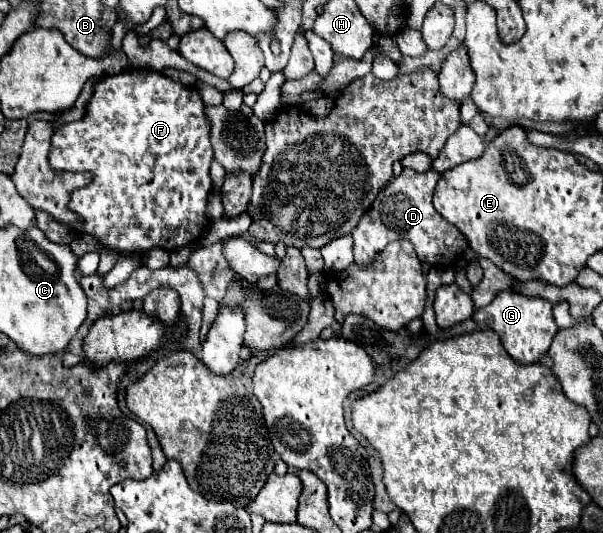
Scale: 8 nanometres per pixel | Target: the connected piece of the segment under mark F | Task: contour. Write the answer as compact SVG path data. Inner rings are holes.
M132 69L102 77L96 83L84 117L56 129L48 161L56 173L76 169L94 171L94 183L72 191L68 207L78 215L84 231L104 247L120 255L142 255L154 247L172 251L196 241L210 225L206 205L212 189L210 163L214 155L208 133L204 103L194 87L172 81L152 69Z

